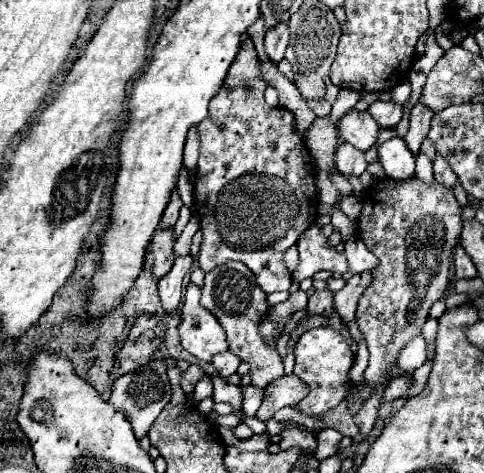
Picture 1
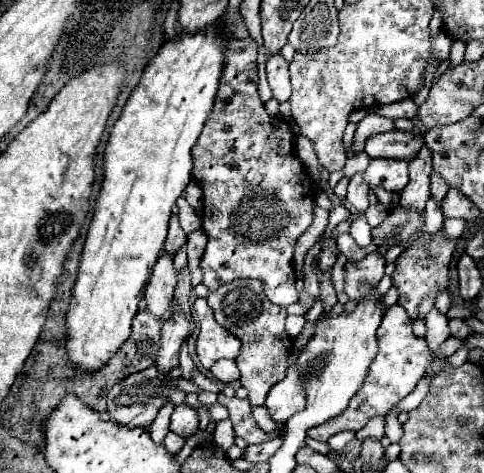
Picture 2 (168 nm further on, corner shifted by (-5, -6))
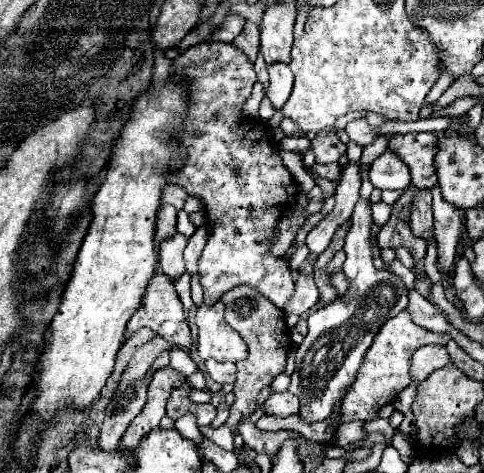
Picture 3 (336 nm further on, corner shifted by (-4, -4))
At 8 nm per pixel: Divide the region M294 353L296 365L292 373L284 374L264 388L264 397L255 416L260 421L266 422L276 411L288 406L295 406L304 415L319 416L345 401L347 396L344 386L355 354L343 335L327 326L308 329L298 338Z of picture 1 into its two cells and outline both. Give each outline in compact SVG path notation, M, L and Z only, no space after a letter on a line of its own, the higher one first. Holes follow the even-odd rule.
M327 326L308 329L298 338L295 353L295 366L293 371L304 383L308 385L309 392L295 408L304 415L319 416L345 401L346 381L349 371L354 363L355 354L351 350L343 335Z
M294 372L289 375L284 374L264 388L264 397L255 417L266 422L274 416L276 411L297 405L308 395L308 392L308 385L298 375Z

